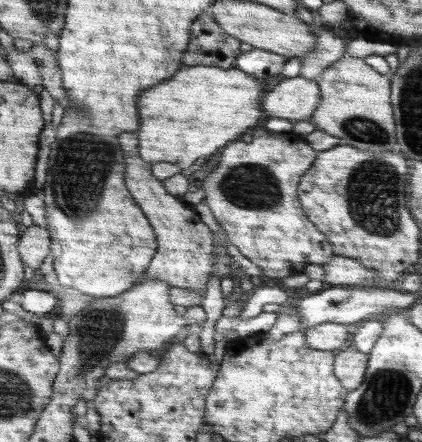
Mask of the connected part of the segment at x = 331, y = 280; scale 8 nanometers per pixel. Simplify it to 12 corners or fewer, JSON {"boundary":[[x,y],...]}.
{"boundary":[[333,257],[323,269],[323,284],[366,285],[375,271],[357,259]]}

